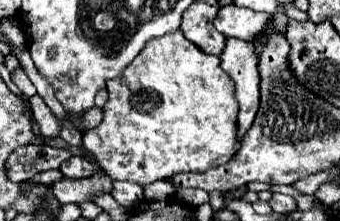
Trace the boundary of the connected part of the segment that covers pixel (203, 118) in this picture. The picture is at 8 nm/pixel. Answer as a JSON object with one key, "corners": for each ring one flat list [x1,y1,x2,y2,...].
{"corners":[[181,30,151,40,121,72,121,76,107,80,109,100,103,106,103,120,99,126,83,134,81,146,61,144,61,138,43,138,37,124,33,132,43,144,51,148,65,148,71,156,91,154,95,162,109,174,111,180,127,180,147,186,155,180,171,176,175,172,205,172,229,162,237,152,237,100,233,80,221,70,219,58,201,52,189,42]]}

